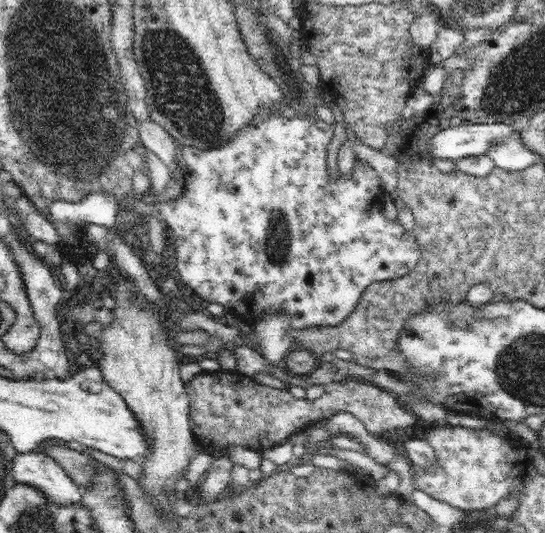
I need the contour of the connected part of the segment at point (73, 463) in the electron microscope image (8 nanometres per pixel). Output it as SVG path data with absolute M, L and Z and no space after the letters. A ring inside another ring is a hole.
M55 445L51 449L43 449L41 454L54 459L66 474L80 485L87 485L89 481L89 458L83 453L66 446Z

